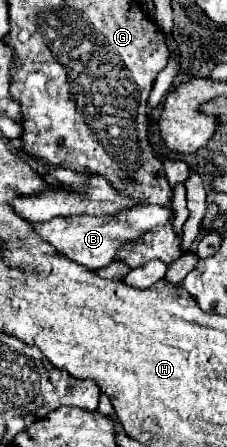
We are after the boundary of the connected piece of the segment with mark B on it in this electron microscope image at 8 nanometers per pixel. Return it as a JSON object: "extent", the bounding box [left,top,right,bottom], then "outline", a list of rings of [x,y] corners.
{"extent":[32,205,174,269],"outline":[[[136,205],[126,211],[114,213],[110,217],[92,217],[92,215],[54,217],[50,221],[32,225],[32,229],[66,259],[80,263],[86,269],[100,269],[112,263],[114,253],[118,253],[118,245],[122,245],[122,241],[136,241],[146,231],[166,225],[166,221],[172,221],[172,217],[174,217],[172,209],[158,209],[158,205],[148,205],[148,207]]]}

